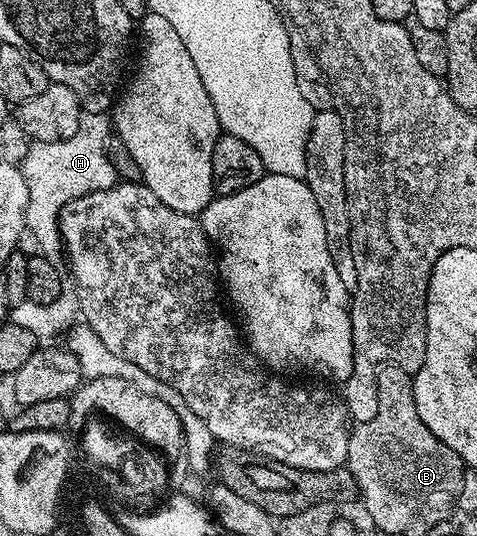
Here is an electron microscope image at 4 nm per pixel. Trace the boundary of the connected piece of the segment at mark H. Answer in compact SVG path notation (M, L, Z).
M82 112L79 131L71 139L55 143L34 141L28 147L25 158L19 161L23 179L27 183L27 211L25 227L35 240L41 244L40 252L45 255L60 254L61 208L75 197L82 197L91 191L109 189L118 184L119 178L111 159L107 155L107 139L111 135L111 121L104 113Z

